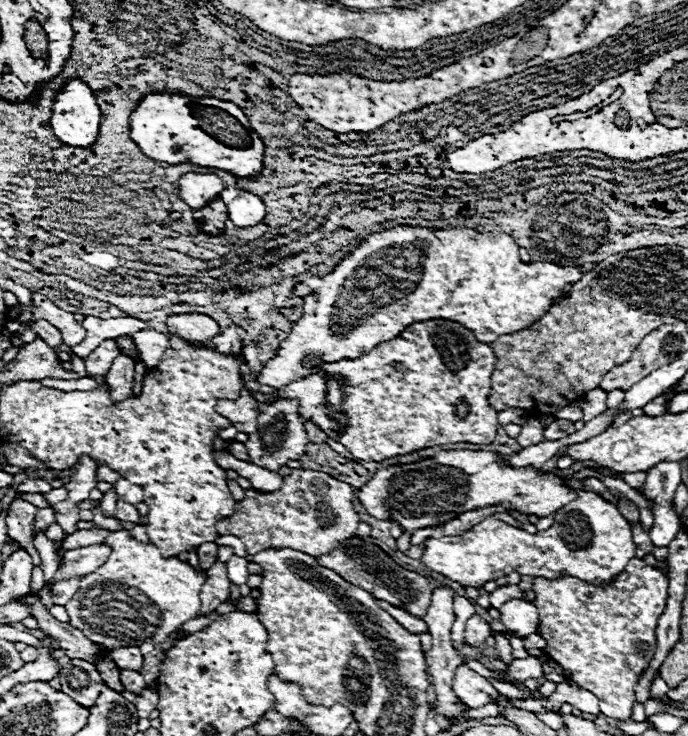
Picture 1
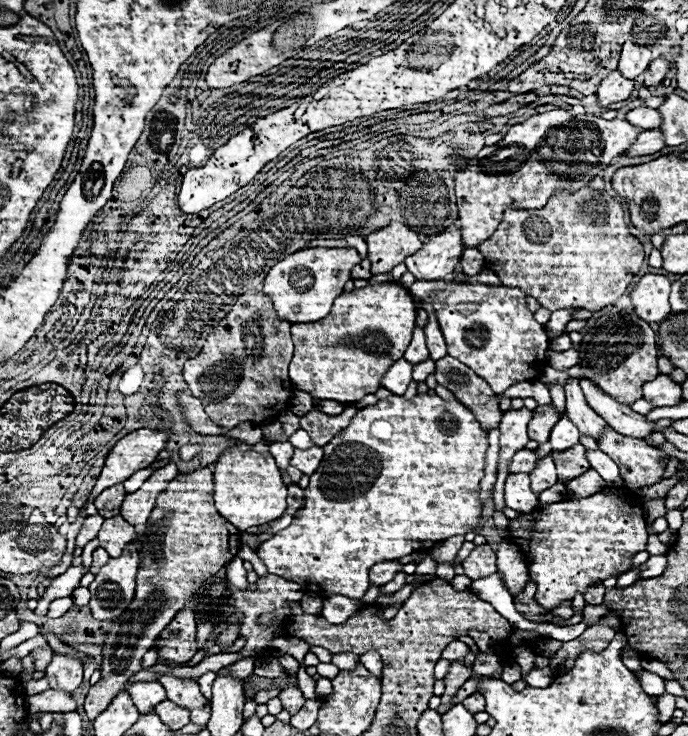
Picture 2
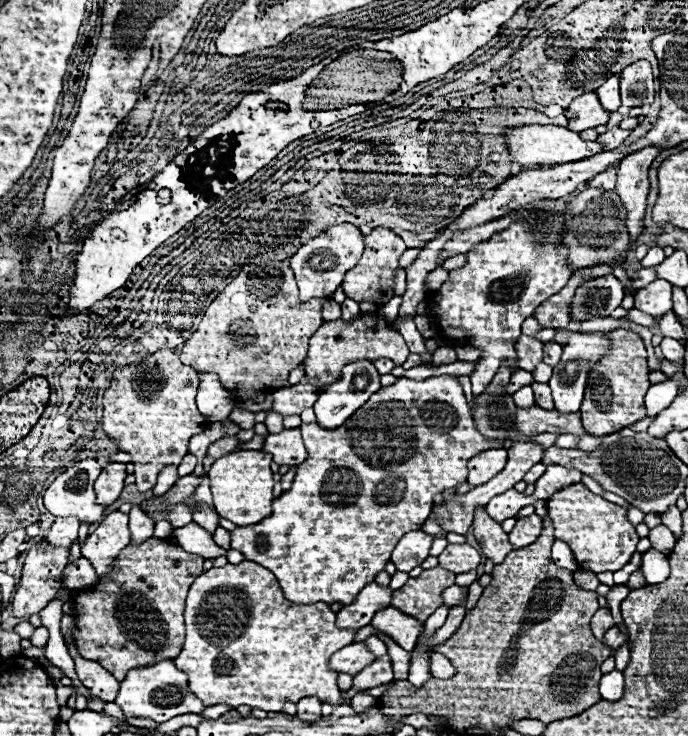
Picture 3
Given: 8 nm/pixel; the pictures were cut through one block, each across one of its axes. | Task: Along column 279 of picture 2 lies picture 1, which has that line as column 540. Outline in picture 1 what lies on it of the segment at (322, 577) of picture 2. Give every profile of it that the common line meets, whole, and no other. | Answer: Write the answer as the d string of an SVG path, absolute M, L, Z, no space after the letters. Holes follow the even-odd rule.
M578 492L578 498L574 502L570 502L568 506L564 506L560 512L554 514L554 524L548 530L538 534L528 534L500 520L486 518L480 524L476 524L472 530L464 532L462 536L426 538L422 544L424 544L424 552L420 556L420 562L424 566L440 572L452 582L458 582L462 586L472 586L472 588L482 588L486 582L506 576L510 572L518 572L522 576L532 576L532 578L538 578L538 576L554 578L560 572L566 572L570 576L576 576L588 582L594 582L594 580L610 582L636 556L636 544L632 542L632 528L628 520L618 512L614 504L606 502L602 496L594 492Z

